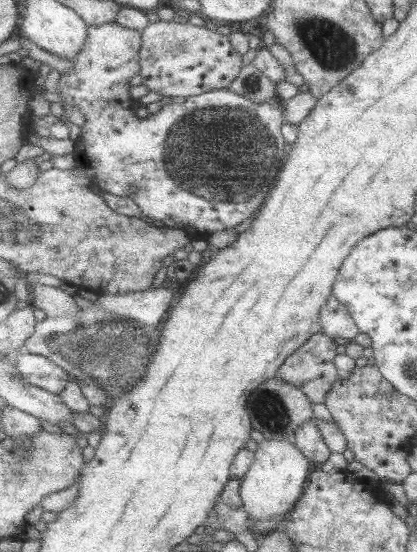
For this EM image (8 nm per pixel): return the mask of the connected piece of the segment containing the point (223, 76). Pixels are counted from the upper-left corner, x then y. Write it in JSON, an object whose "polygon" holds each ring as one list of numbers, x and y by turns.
{"polygon":[[173,20,153,21,144,31,142,48,143,83,155,92,171,97,190,97,213,90,229,89,239,78,243,65,243,54,232,43,231,34,219,34,205,26]]}

